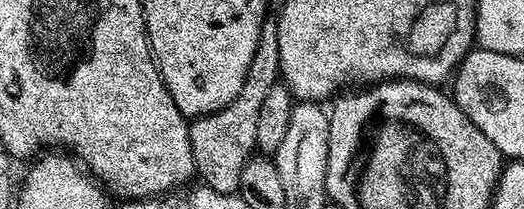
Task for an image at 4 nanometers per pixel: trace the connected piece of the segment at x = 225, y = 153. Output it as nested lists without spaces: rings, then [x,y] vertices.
[[[267,20],[262,25],[260,38],[256,44],[256,56],[252,56],[244,88],[240,88],[240,96],[236,96],[236,100],[232,100],[232,104],[228,104],[224,109],[217,110],[214,114],[203,114],[201,118],[190,122],[194,168],[197,177],[208,188],[216,188],[216,192],[238,193],[240,172],[244,172],[244,164],[256,150],[256,119],[260,117],[260,104],[279,78],[278,23]]]

